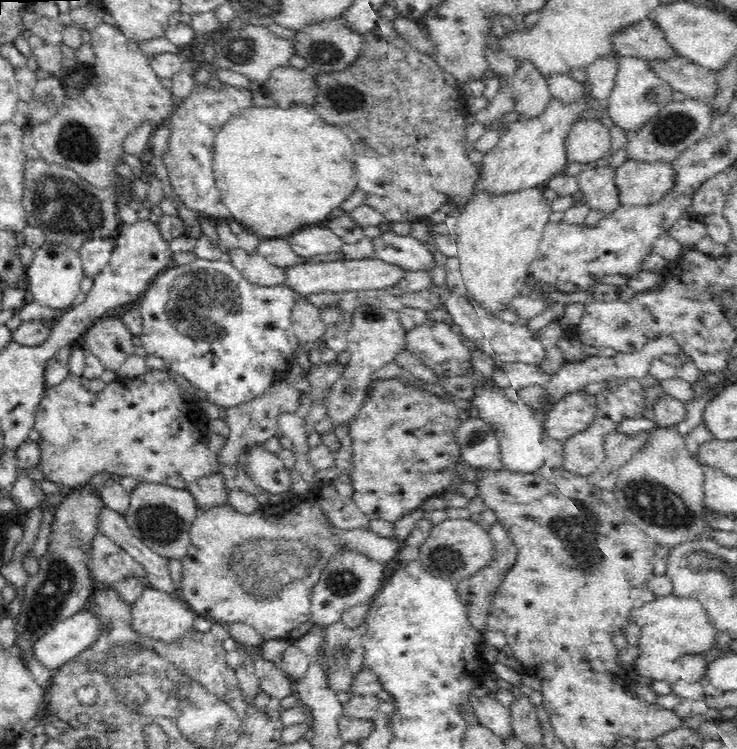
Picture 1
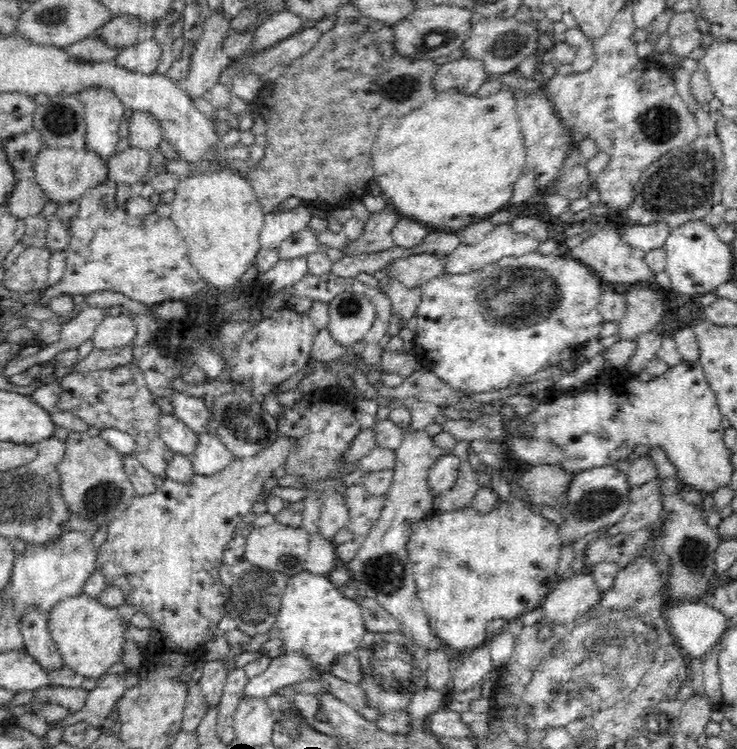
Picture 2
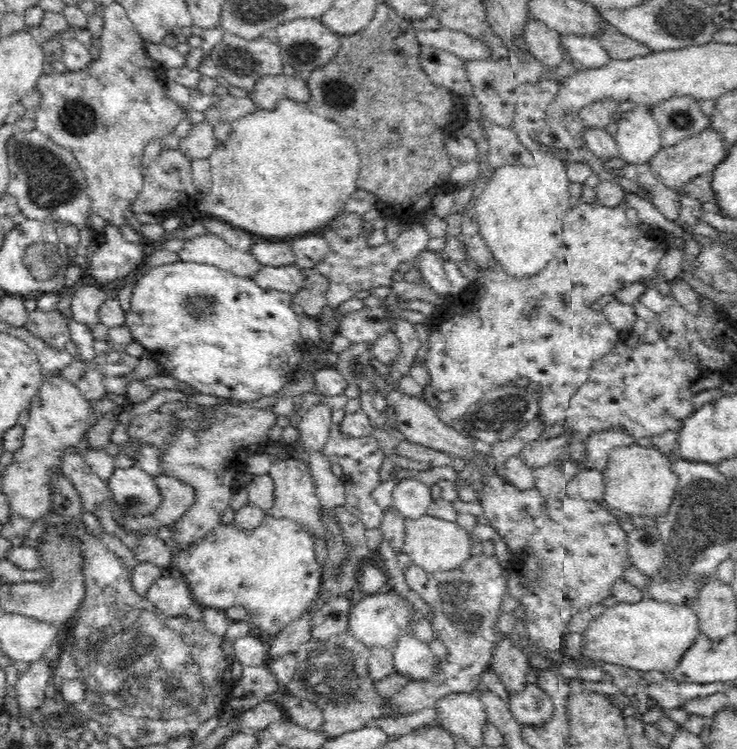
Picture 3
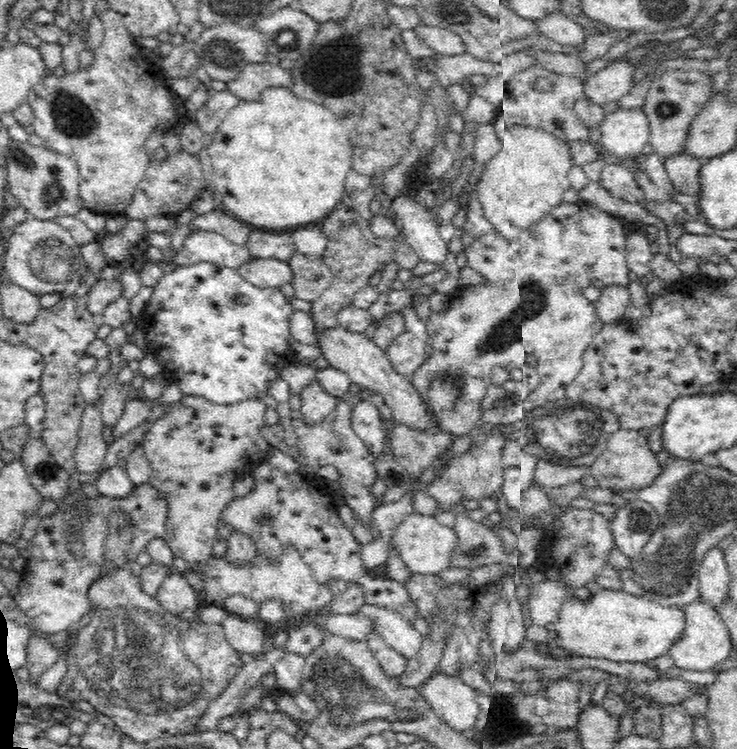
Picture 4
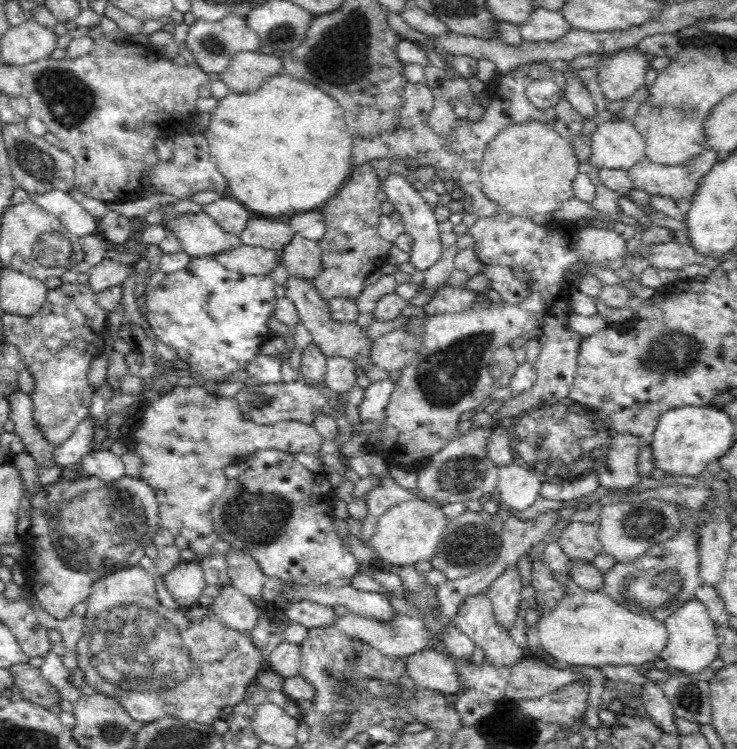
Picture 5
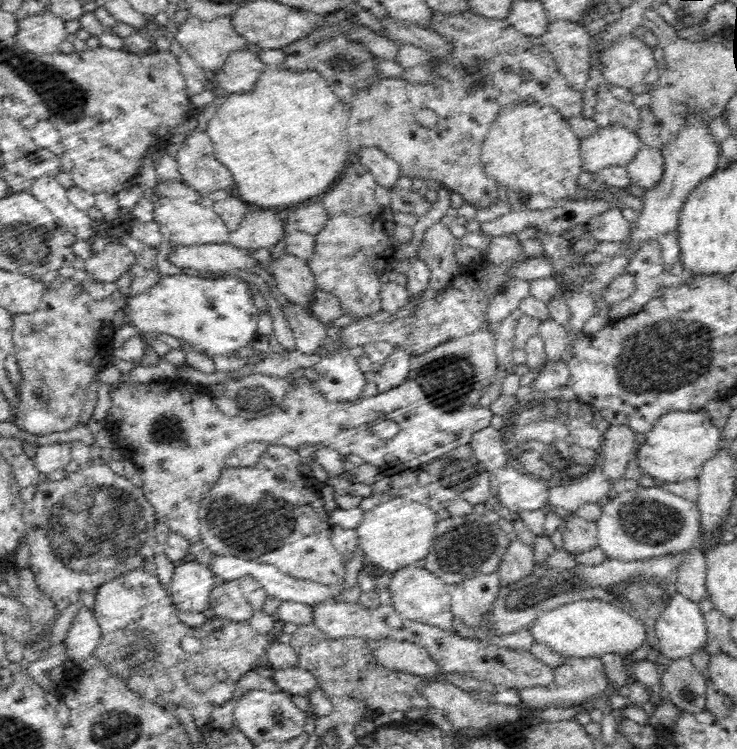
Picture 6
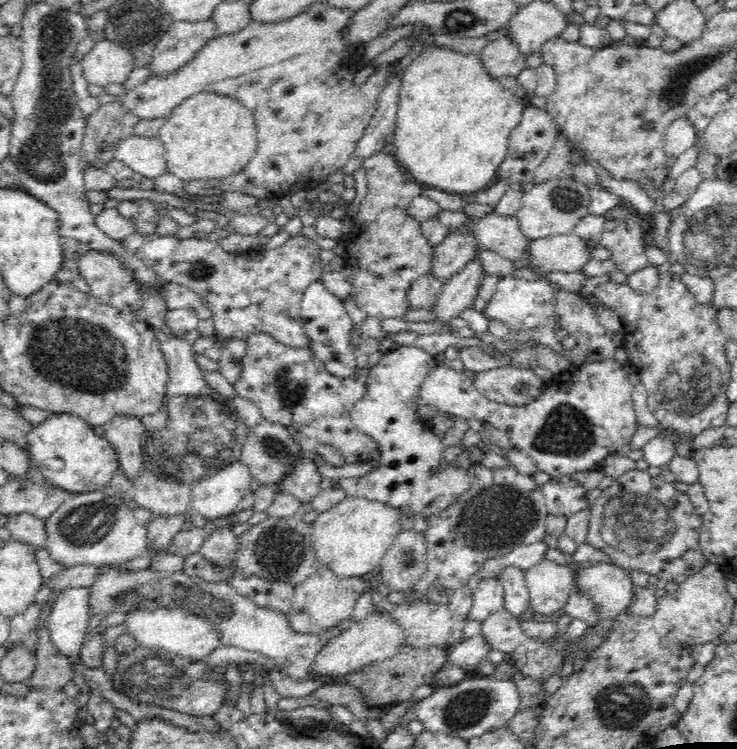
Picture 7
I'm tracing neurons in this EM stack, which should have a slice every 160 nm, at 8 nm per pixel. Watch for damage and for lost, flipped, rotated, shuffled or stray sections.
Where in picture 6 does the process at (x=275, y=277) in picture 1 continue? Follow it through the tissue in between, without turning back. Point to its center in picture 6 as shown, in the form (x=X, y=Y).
(x=183, y=222)

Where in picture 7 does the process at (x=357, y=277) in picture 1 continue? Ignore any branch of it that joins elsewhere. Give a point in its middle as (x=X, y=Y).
(x=566, y=253)

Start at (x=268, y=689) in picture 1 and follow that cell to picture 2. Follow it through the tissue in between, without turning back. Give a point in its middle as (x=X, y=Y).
(x=476, y=664)

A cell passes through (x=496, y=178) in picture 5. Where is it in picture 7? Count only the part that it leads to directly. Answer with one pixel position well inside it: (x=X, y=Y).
(x=209, y=138)

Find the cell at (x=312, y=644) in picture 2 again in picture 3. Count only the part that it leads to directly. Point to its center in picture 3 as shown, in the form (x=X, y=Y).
(x=380, y=619)

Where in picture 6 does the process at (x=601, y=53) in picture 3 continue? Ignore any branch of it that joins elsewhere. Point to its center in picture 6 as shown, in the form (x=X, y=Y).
(x=529, y=17)

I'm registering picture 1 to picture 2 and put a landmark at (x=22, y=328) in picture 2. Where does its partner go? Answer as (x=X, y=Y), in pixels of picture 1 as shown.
(x=702, y=312)

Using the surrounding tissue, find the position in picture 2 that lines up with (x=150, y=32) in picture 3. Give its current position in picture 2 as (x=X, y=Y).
(x=596, y=22)

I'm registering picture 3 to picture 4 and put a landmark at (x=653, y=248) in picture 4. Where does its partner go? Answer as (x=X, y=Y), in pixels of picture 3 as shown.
(x=654, y=252)

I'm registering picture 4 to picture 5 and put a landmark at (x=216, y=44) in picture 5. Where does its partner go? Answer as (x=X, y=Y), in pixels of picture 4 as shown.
(x=216, y=53)

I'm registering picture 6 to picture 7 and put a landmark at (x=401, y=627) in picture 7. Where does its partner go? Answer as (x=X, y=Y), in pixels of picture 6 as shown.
(x=339, y=621)

